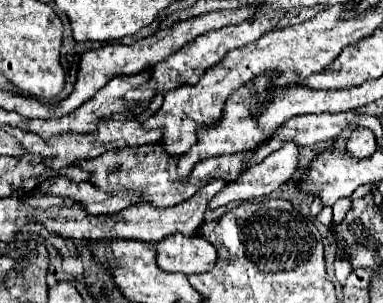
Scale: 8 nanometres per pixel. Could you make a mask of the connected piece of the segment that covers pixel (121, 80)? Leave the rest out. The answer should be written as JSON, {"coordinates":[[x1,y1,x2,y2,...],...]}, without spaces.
{"coordinates":[[151,68,139,72,139,74,131,74,131,76,115,76,111,82,105,84,105,88,101,88,91,100,87,100,85,104,81,104,75,112,63,116,63,118,47,118,47,120,39,120,39,118,33,118,33,120,21,120,19,122,19,128,23,132,33,132,37,136,41,136,45,142,51,138,51,136,61,136,61,134,67,134,67,132,79,132,79,134,91,134,91,132,97,132,97,124,103,120,103,118,109,118,109,120,127,120,131,116,137,116,141,112,145,112,151,104,151,100,145,100,145,102,135,102,135,100,127,100,125,94,129,90,135,90,139,88,141,84,147,82,147,78,151,78]]}

